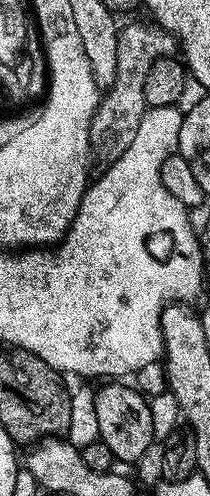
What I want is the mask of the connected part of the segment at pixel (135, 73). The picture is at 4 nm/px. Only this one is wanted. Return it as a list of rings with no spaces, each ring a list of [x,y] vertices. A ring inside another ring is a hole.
[[[136,21],[119,30],[117,74],[111,88],[101,96],[100,105],[90,123],[90,143],[95,160],[114,162],[126,151],[126,147],[130,147],[130,143],[134,143],[138,123],[142,123],[144,110],[149,108],[146,103],[146,79],[150,67],[154,67],[158,59],[173,56],[177,49],[176,38],[155,23],[147,25],[144,21]]]

